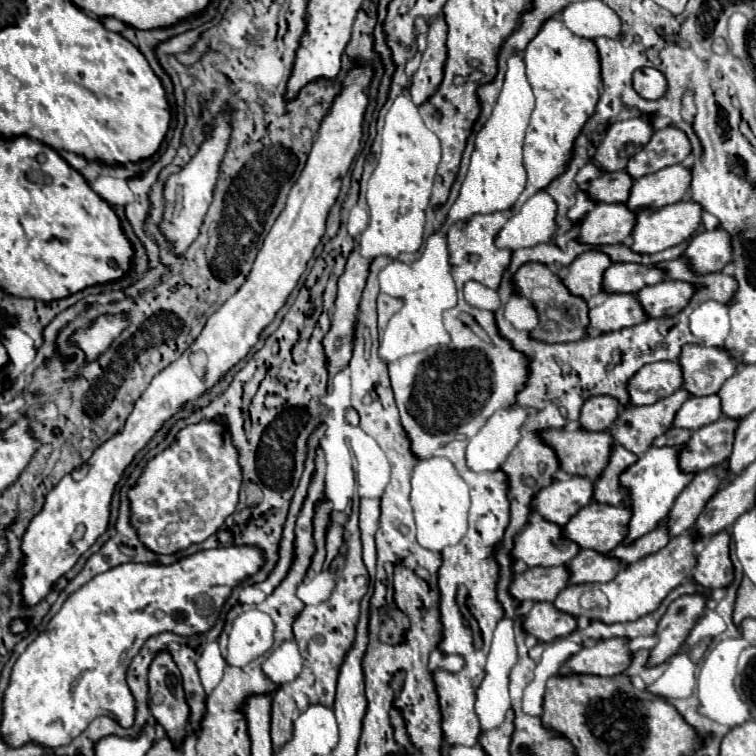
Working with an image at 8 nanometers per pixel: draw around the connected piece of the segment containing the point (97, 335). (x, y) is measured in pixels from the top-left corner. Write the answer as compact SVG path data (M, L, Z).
M125 315L99 317L89 329L77 331L71 339L85 351L87 359L93 361L123 331L123 325L127 325L127 317Z

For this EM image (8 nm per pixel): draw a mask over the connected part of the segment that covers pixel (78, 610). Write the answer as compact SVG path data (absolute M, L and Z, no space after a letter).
M229 545L197 551L171 565L125 563L93 577L63 603L61 611L49 621L47 629L39 633L39 637L25 649L25 653L19 655L3 697L1 733L5 741L9 745L39 741L39 745L43 747L61 747L71 743L99 715L115 719L121 727L131 727L135 721L135 699L127 687L125 673L143 643L163 631L185 637L207 633L215 623L215 615L197 615L193 599L201 593L209 595L215 603L215 611L221 611L233 587L237 587L245 577L255 575L263 565L265 553L261 547Z

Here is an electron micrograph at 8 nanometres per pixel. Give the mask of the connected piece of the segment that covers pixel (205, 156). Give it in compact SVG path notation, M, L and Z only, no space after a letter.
M221 113L213 121L211 137L201 145L199 153L179 173L171 175L169 181L167 181L167 189L165 189L167 207L165 207L165 221L161 223L161 229L167 235L167 239L175 243L177 253L183 253L191 245L191 241L195 241L195 237L199 235L199 225L203 223L203 217L205 217L205 213L211 205L215 179L217 179L217 173L219 173L219 161L225 153L227 137L231 133L229 123L231 123L229 113Z

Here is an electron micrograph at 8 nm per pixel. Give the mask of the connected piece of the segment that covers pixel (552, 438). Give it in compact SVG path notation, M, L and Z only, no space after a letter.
M551 429L543 439L555 449L561 469L573 475L597 481L607 467L611 449L615 445L609 431L565 431Z

